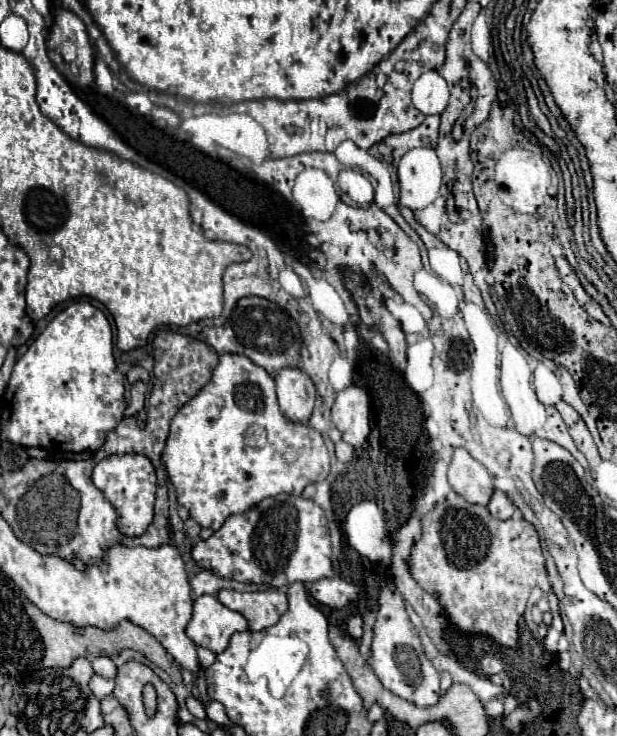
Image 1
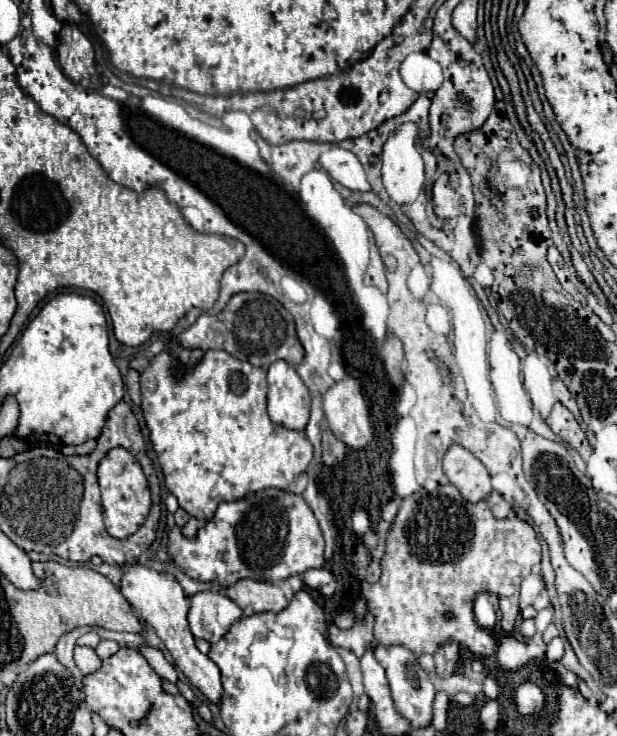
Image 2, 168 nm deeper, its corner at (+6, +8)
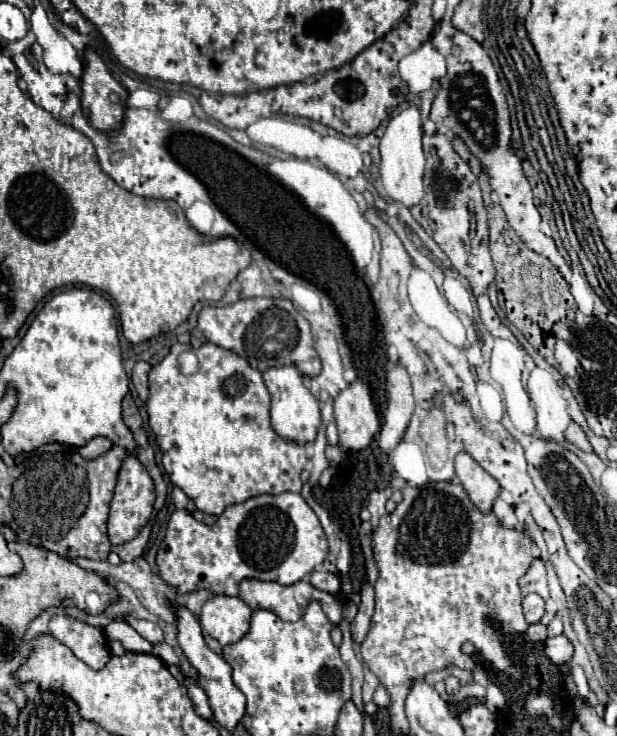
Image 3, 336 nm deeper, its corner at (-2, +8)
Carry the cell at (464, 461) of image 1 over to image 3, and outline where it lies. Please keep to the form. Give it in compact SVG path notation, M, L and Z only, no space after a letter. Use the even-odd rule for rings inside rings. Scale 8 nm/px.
M459 452L455 456L455 472L465 488L465 492L469 494L471 502L481 510L481 512L489 512L493 506L493 500L499 494L499 482L487 474L473 456L469 456L467 452Z

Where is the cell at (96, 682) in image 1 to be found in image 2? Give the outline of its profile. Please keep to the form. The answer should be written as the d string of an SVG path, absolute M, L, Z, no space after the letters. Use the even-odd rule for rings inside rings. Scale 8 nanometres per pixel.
M75 646L73 650L73 660L77 664L77 668L83 672L83 674L91 674L95 672L99 666L101 666L101 658L95 654L93 648L89 646Z

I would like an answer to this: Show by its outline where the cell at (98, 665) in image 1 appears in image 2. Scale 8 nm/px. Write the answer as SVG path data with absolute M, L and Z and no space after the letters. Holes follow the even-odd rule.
M101 640L101 642L99 642L99 646L95 648L95 652L97 652L97 656L99 656L101 660L103 660L103 658L113 656L117 650L119 650L119 644L117 644L117 642L113 642L113 640Z

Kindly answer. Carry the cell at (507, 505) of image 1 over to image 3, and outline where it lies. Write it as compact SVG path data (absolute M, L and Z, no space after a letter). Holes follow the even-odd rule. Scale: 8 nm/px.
M501 498L495 500L495 504L493 504L493 512L497 514L497 518L501 520L503 526L507 526L507 528L515 528L515 526L517 526L517 516L515 516L513 508L511 508L507 502L503 502Z

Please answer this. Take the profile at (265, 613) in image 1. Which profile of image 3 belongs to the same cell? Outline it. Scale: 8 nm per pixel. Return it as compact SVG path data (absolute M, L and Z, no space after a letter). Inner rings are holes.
M243 580L243 582L239 584L239 598L241 598L249 608L253 608L253 610L265 608L265 610L275 612L281 620L289 620L289 622L299 620L311 600L319 600L319 602L325 606L325 612L327 612L327 616L329 616L329 620L331 620L333 624L339 624L339 622L341 622L341 614L343 614L343 606L341 606L331 594L327 594L327 592L317 592L317 590L315 590L309 582L305 582L305 580L295 582L295 584L291 584L291 586L281 586L281 584L277 584L277 582L263 582L263 580Z

